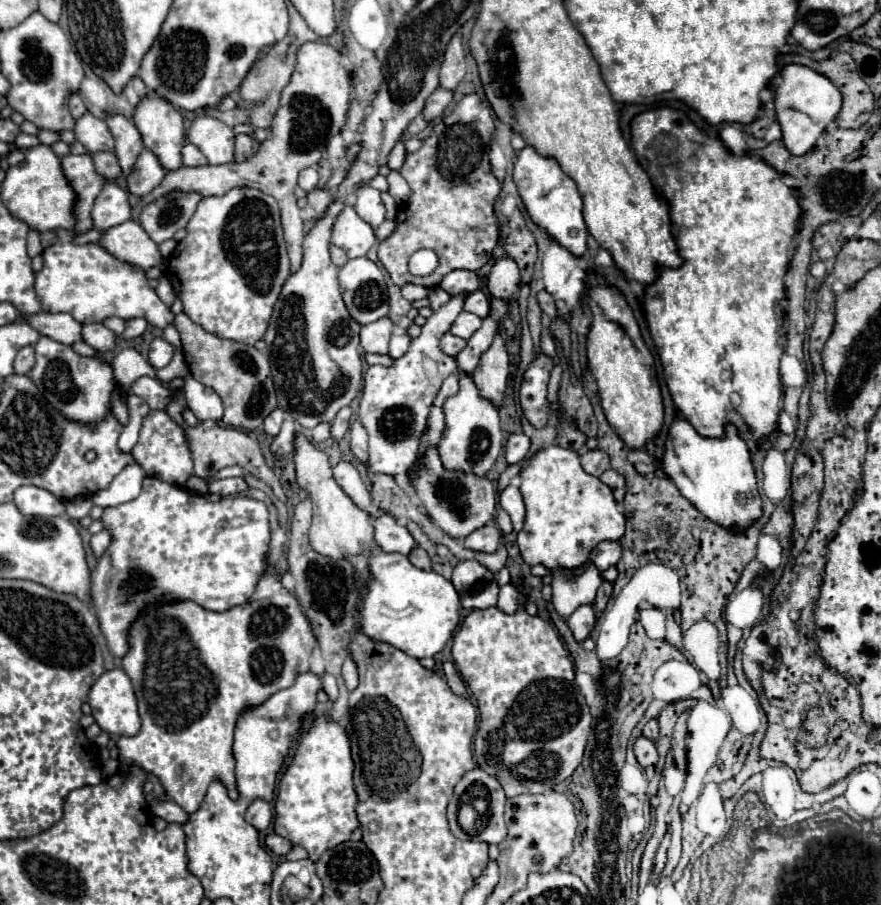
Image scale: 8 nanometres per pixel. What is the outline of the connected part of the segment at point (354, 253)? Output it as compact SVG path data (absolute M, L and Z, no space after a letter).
M345 206L335 218L331 230L331 244L343 248L349 258L365 256L375 240L377 238L373 228L365 220L361 220L351 206Z

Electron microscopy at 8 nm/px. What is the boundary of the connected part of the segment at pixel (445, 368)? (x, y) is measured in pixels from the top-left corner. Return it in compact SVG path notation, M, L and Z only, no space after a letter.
M457 294L447 304L437 308L425 322L423 332L415 338L405 356L393 362L391 368L369 366L365 374L365 386L359 406L359 420L369 432L369 456L367 456L367 476L375 474L405 474L419 454L421 434L433 400L443 384L443 380L457 372L455 358L449 358L439 348L439 338L449 330L457 314L463 310L465 298L469 294Z

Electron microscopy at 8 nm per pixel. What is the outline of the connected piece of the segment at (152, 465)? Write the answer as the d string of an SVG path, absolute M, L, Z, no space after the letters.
M151 410L143 418L143 424L139 430L139 442L133 446L131 456L145 470L147 476L159 478L173 486L185 486L185 482L193 476L193 460L185 438L185 428L175 424L165 410Z

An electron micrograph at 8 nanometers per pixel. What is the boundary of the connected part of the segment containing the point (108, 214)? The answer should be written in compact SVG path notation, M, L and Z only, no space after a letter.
M109 182L101 194L95 198L93 206L93 226L97 230L109 230L125 220L129 220L133 214L129 204L129 192L119 188L115 182Z

